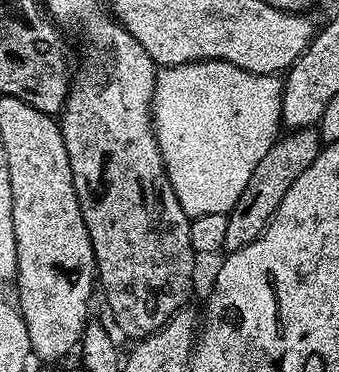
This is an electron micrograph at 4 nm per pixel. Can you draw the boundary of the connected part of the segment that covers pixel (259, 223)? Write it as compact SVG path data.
M301 127L285 134L273 142L271 149L267 149L267 157L263 157L263 161L255 165L255 173L251 173L239 201L235 201L230 209L227 237L223 237L223 248L226 252L238 251L243 249L243 245L251 245L251 241L255 241L255 237L263 233L275 209L279 209L279 201L283 201L287 189L295 185L298 177L307 170L307 165L311 165L311 161L315 161L315 157L321 152L323 142L313 127Z

